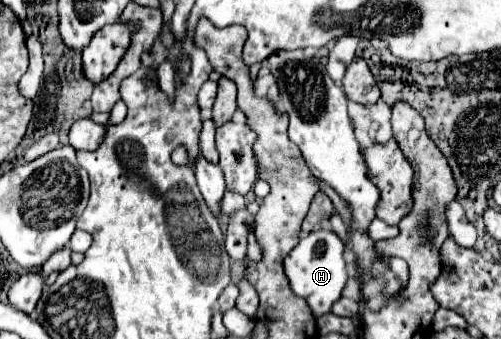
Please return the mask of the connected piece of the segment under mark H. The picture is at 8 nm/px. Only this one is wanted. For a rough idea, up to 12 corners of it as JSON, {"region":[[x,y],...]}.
{"region":[[315,230],[283,262],[315,316],[345,288],[345,246]]}

